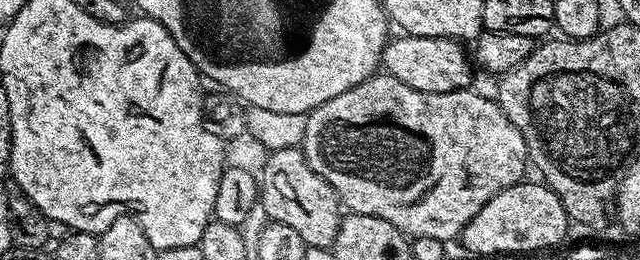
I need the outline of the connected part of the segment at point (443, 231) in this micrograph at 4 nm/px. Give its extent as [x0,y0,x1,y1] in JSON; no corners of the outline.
[300,74,528,241]

